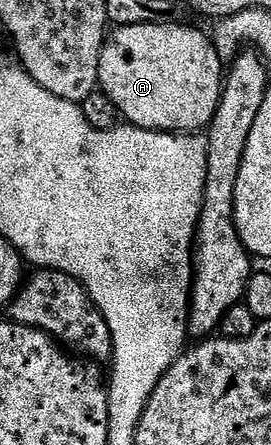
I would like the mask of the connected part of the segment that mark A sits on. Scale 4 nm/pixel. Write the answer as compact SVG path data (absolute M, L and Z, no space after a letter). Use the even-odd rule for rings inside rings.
M169 22L168 24L132 24L131 26L120 26L109 31L108 37L102 43L100 52L100 72L98 73L98 84L101 93L107 94L116 104L119 115L129 125L139 126L141 130L165 130L167 132L202 132L210 125L211 118L216 116L218 105L222 99L222 88L224 85L224 59L218 55L218 49L214 46L211 35L202 30L197 30L194 26L186 26L182 22ZM198 90L206 90L206 114L198 118Z

